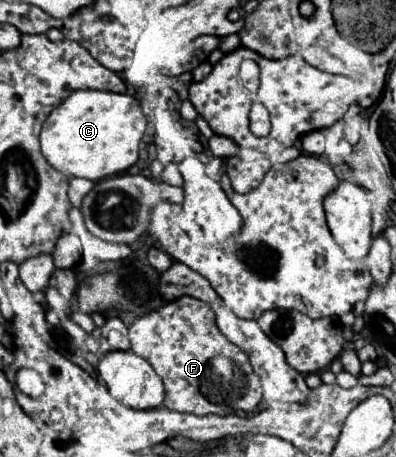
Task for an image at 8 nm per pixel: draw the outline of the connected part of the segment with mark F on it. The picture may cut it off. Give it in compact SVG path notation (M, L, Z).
M181 296L173 302L167 302L165 306L151 310L143 316L139 316L129 326L129 338L131 338L131 350L135 350L139 356L147 358L151 366L155 368L157 376L163 380L165 386L165 400L163 406L177 412L193 412L193 414L233 414L237 410L251 412L261 402L261 380L255 376L251 364L245 368L247 358L237 346L233 346L217 328L215 328L215 314L207 304L201 300Z

